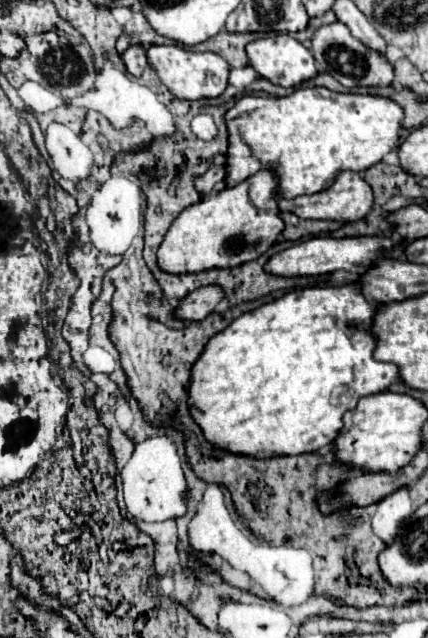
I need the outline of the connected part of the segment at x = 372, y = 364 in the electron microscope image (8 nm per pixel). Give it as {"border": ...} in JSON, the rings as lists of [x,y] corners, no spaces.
{"border":[[[348,284],[342,288],[304,288],[304,290],[292,290],[268,304],[258,306],[252,312],[242,314],[230,326],[226,326],[226,330],[210,338],[210,342],[206,344],[206,350],[202,350],[202,354],[198,356],[198,362],[194,362],[190,370],[190,386],[188,386],[190,414],[194,422],[200,426],[202,434],[206,434],[206,442],[210,442],[212,446],[218,446],[220,450],[230,450],[230,454],[246,454],[250,458],[310,454],[320,448],[332,446],[342,428],[342,414],[346,410],[352,410],[362,396],[384,392],[394,380],[398,380],[398,368],[394,364],[384,364],[372,358],[372,350],[376,348],[376,340],[370,332],[374,312],[376,312],[376,304],[366,302],[358,284]]]}

